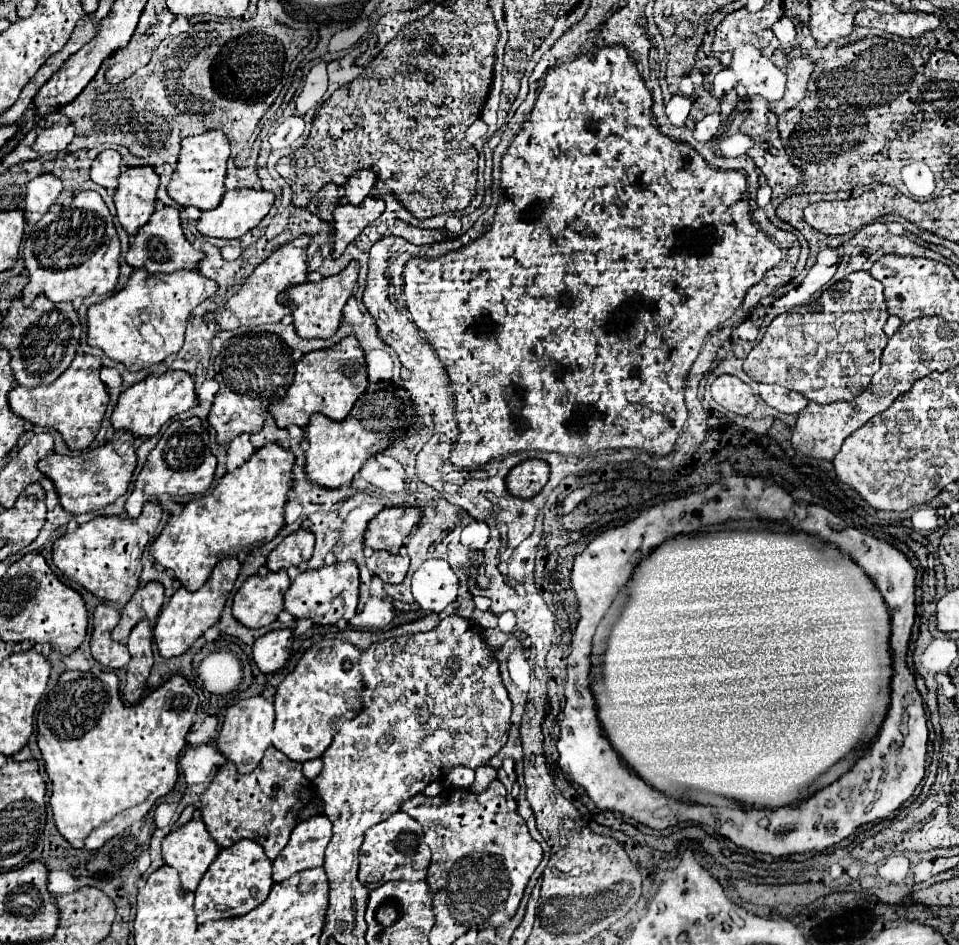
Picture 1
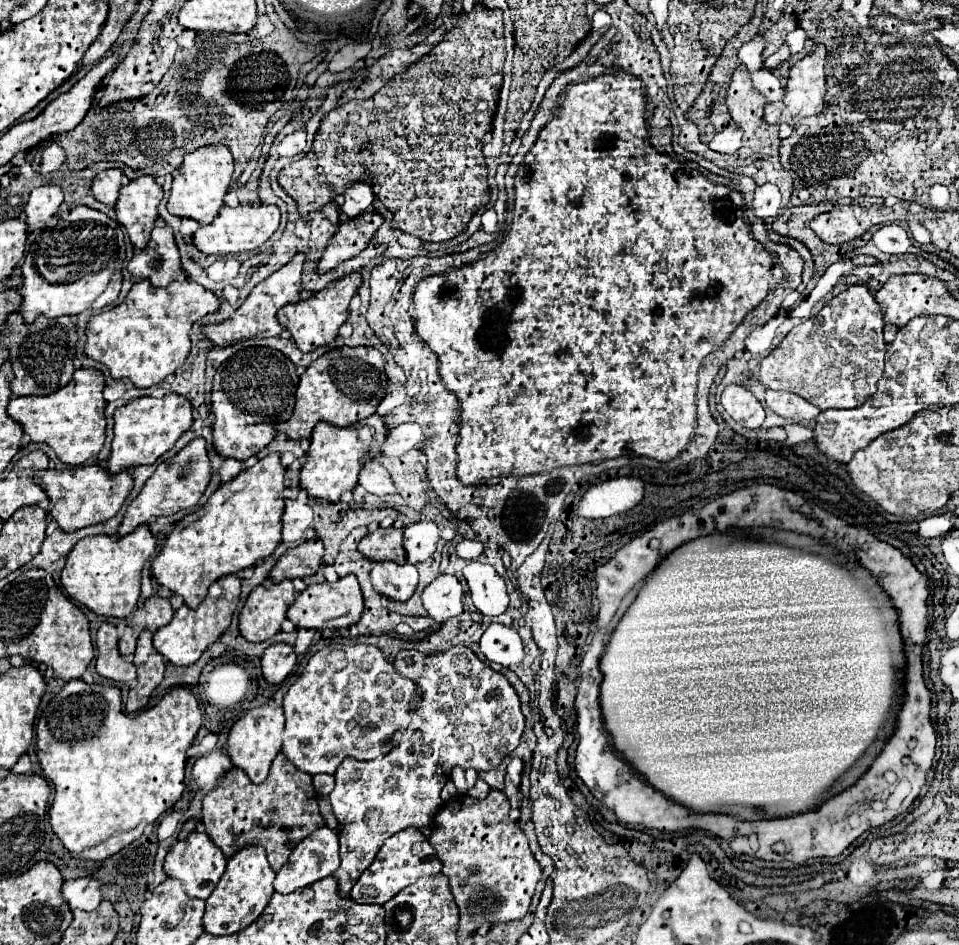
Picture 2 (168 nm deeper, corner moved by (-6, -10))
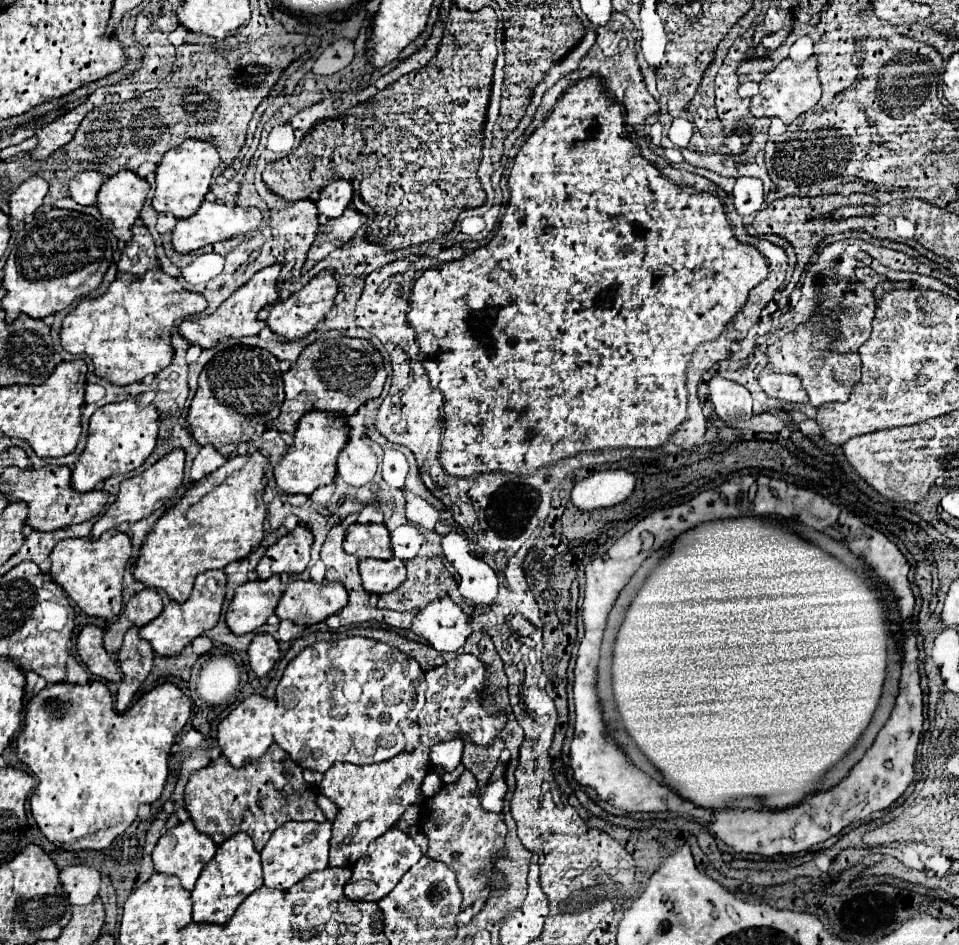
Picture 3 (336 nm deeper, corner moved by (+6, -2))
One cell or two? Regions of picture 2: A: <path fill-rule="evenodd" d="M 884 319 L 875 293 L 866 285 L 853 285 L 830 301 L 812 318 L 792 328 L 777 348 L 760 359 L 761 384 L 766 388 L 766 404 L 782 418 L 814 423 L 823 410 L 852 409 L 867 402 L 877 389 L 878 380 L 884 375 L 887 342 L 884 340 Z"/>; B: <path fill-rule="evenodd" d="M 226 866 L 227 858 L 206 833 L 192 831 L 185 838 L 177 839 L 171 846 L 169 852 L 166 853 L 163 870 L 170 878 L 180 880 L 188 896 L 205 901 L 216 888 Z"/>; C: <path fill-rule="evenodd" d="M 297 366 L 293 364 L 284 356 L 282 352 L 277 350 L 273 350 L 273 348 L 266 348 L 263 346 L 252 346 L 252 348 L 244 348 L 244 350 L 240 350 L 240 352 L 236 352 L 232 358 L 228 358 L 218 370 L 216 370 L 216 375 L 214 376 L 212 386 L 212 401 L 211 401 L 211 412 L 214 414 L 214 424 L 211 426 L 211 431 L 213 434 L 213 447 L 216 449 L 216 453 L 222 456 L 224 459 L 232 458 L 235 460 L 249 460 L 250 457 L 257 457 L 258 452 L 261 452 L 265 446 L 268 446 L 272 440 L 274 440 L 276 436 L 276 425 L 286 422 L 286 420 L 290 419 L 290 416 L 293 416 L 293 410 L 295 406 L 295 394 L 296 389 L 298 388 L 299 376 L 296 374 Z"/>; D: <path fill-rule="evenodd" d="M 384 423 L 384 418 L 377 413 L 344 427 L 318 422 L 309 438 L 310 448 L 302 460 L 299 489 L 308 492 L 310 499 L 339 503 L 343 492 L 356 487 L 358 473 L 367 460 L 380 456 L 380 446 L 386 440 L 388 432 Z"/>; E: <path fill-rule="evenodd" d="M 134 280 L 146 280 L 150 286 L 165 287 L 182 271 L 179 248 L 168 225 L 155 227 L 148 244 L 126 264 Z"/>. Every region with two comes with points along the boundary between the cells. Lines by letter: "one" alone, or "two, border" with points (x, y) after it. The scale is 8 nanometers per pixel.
A: two, border (772, 390), (785, 390), (797, 393), (813, 403), (820, 411)
B: one
C: one
D: one
E: one

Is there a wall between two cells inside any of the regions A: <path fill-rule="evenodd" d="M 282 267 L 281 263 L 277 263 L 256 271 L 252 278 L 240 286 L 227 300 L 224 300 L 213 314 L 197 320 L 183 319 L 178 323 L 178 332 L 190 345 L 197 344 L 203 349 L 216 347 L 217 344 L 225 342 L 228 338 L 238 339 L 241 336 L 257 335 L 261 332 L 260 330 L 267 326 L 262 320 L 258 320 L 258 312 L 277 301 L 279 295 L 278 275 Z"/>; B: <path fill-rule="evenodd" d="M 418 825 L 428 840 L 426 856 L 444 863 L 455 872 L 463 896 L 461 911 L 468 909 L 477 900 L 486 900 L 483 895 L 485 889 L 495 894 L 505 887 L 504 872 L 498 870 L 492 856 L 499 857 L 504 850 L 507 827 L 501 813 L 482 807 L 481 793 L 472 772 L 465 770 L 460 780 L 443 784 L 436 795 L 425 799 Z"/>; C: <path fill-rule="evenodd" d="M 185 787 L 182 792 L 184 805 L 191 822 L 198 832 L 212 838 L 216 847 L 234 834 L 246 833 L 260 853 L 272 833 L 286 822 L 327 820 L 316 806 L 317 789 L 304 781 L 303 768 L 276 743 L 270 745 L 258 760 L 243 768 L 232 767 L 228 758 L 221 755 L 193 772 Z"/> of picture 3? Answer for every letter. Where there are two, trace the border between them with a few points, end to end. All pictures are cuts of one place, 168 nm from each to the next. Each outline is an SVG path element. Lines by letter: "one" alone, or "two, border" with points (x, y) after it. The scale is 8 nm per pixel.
A: one
B: one
C: one

